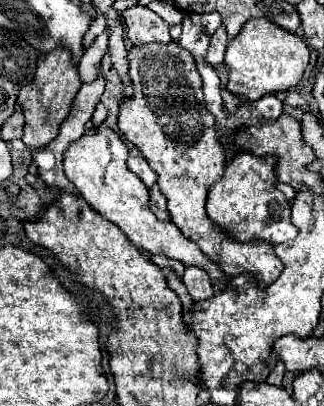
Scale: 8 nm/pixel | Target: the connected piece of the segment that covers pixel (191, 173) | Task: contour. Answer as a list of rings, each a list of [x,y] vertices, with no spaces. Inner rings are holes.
[[[178,41],[136,45],[128,51],[128,75],[134,95],[120,101],[118,127],[158,173],[158,185],[168,199],[172,223],[184,237],[198,243],[228,277],[252,273],[260,285],[272,283],[282,271],[272,245],[268,241],[240,243],[230,239],[222,229],[214,229],[206,217],[206,197],[224,173],[226,151],[218,141],[216,119],[204,105],[202,77],[196,71],[190,51],[182,49]]]

